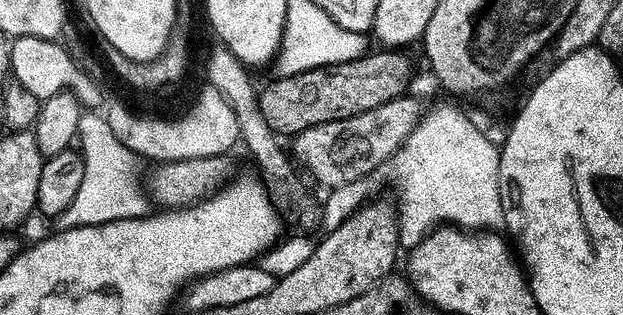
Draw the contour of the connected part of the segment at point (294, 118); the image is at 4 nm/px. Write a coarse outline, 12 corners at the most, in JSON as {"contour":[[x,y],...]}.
{"contour":[[394,49],[274,78],[259,92],[277,136],[405,98]]}

